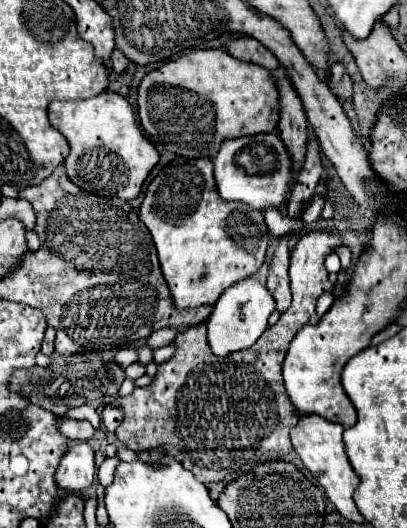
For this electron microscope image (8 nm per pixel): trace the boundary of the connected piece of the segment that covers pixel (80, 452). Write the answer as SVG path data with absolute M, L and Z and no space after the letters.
M71 442L55 472L55 482L73 494L83 494L95 480L93 448L87 442Z

